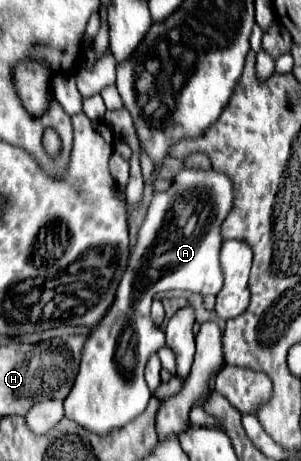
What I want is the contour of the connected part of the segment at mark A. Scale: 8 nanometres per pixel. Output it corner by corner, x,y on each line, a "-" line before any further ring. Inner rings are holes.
183,168
175,174
175,180
167,192
157,192
153,196
147,216
139,228
137,244
131,250
127,270
119,282
115,300
109,306
107,314
101,318
101,322
91,330
91,334
85,340
79,374
75,378
69,396
65,398
67,418
75,420
83,428
89,428
91,432
109,434
113,428
123,428
125,424
129,424
135,416
139,416
147,408
151,392
143,380
143,370
149,356
157,352
161,346
165,346
163,330
159,330
149,316
153,296
177,288
201,296
219,292
223,284
223,272
219,264
219,250
223,244
221,224
225,222
231,208
233,208
233,182
229,180
227,174
217,172
213,168
211,170

